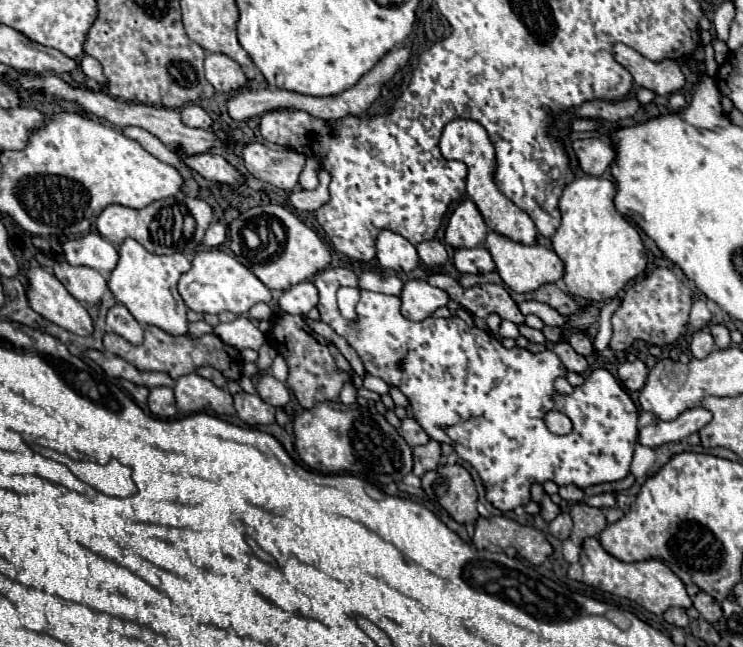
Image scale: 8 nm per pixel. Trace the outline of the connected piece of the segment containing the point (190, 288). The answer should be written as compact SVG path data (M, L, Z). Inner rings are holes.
M219 249L197 253L191 261L191 269L181 275L177 289L185 305L197 313L233 311L241 315L241 313L247 313L247 309L259 301L265 301L265 303L271 301L271 291L245 265L241 265L231 255Z

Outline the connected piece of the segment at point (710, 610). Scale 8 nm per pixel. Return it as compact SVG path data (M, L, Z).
M699 591L693 597L693 605L701 613L701 617L705 617L709 623L715 623L721 617L721 605L719 605L719 601L715 601L711 595L707 595L703 591Z

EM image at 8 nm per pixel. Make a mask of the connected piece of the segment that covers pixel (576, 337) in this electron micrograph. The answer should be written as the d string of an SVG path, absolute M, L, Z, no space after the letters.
M575 331L575 333L569 337L569 343L571 343L571 347L573 347L579 355L583 355L583 357L589 357L589 355L593 353L593 343L589 341L589 337L587 337L583 331Z

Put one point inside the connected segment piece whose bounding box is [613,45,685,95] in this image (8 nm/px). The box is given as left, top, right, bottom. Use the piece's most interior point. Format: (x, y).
(663, 78)

